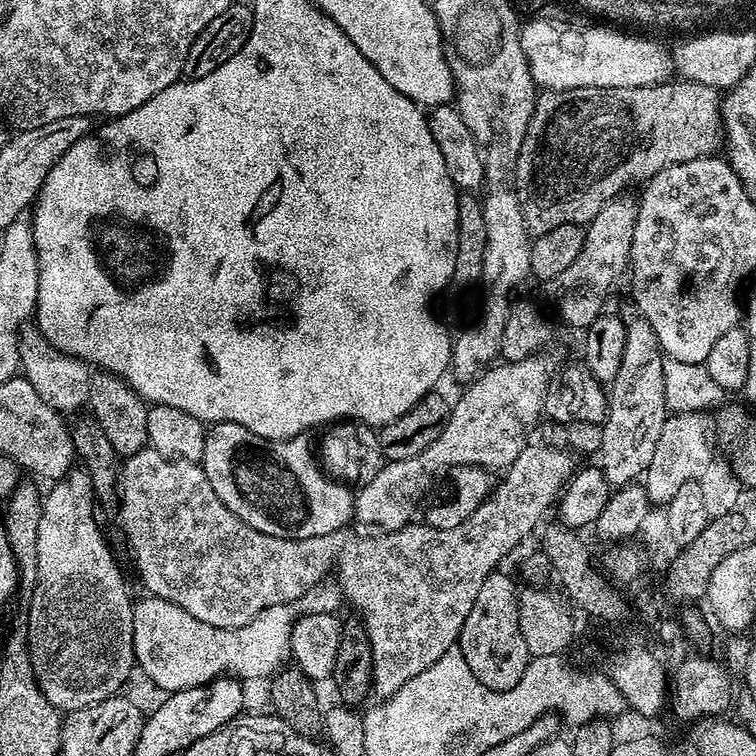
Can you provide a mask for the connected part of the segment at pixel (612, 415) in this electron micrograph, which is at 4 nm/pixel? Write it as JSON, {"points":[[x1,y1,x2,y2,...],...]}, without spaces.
{"points":[[632,314,624,320,626,328,626,346,622,350,622,366,618,366,618,374,612,379,608,394,608,412,604,415,602,425,602,446,598,453,598,467,606,478,609,489,615,490,635,484,643,477,645,470,654,459,654,446,662,435,662,426,667,422,670,411,667,406,665,387,663,386,663,362,665,357,660,351,660,343,646,318]]}

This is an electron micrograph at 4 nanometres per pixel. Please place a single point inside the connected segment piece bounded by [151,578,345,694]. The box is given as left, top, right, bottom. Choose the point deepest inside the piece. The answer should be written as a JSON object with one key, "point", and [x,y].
{"point":[258,649]}

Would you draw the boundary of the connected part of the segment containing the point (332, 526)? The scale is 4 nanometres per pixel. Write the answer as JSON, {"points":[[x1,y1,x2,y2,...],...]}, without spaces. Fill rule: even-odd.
{"points":[[234,422,213,424,206,432,206,446,202,467,214,494,242,518,254,530,270,534,274,538,318,538,318,534,341,531,344,524,354,516,354,492,347,484,341,484,323,467,316,465,307,435,295,436,292,440,263,440,258,434,238,426]]}

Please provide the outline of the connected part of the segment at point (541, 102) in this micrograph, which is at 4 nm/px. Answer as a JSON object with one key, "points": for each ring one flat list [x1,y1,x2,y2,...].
{"points":[[683,78,649,88,541,91,516,163,516,193,528,235,535,238,549,234,563,224,586,226,606,202,627,193,631,184,647,182,663,168,713,155,722,144,721,103,717,89]]}

